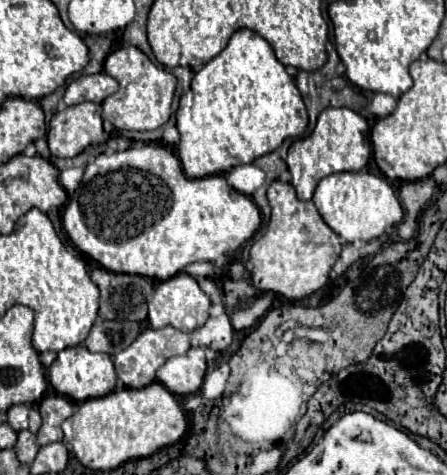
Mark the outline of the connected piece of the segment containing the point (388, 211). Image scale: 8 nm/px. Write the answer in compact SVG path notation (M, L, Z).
M367 169L359 172L338 172L320 180L314 192L314 204L322 214L324 222L344 240L372 240L386 232L386 228L400 224L404 210L395 190L381 176L371 174Z

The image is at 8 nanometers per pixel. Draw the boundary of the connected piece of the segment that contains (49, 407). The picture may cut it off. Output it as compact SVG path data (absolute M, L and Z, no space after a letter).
M60 394L46 396L40 402L38 412L42 416L42 426L36 434L36 444L46 446L50 442L60 442L62 440L64 434L62 434L60 424L74 414L74 402L66 396L60 396Z

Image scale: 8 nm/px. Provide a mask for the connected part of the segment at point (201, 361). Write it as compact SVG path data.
M190 348L184 356L172 356L158 372L156 378L172 394L196 394L206 374L206 358L202 348Z

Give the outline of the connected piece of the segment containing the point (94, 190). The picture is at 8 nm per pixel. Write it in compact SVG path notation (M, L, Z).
M154 142L128 148L124 152L100 154L86 166L80 190L70 198L62 222L70 240L80 252L94 258L106 270L122 274L140 274L146 278L168 280L192 262L214 262L228 250L238 250L254 236L260 226L260 210L250 196L236 192L222 174L192 180L184 176L174 152Z

